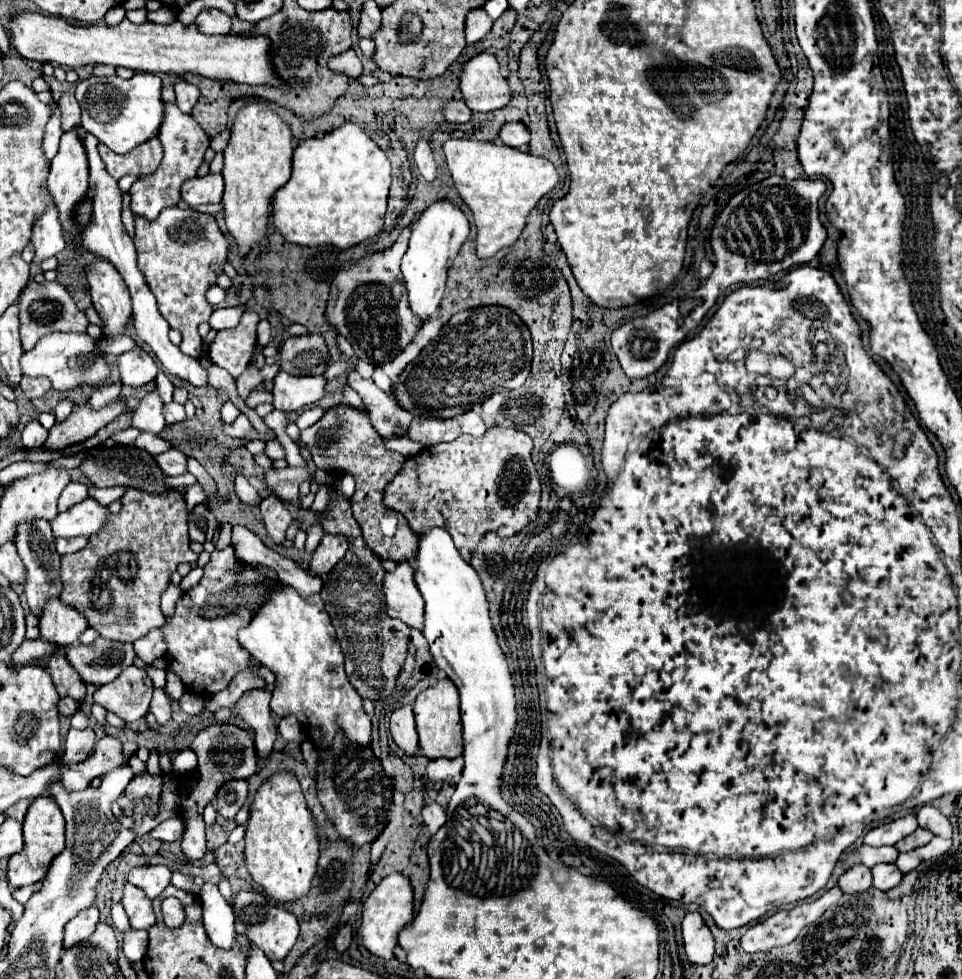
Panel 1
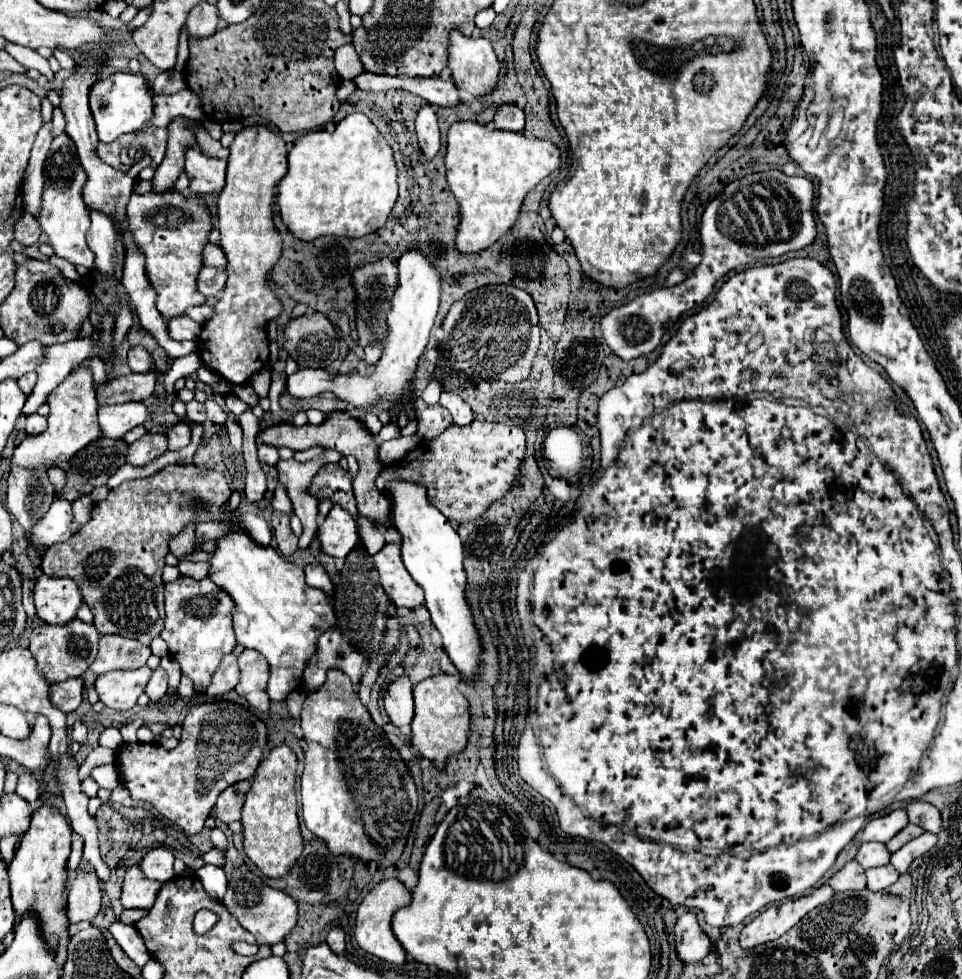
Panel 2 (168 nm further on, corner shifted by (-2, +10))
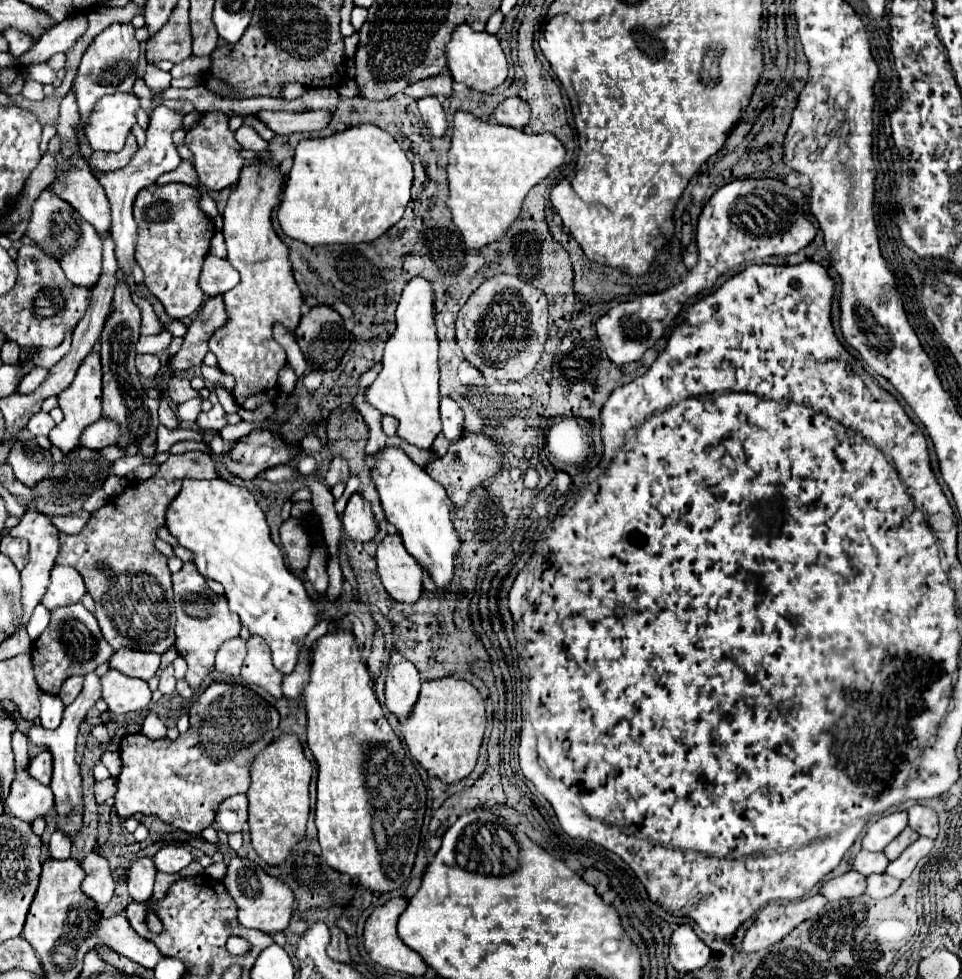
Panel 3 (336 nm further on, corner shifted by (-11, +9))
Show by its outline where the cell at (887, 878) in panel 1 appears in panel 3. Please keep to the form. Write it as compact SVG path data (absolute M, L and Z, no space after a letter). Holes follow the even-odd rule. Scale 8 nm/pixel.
M872 874L872 876L868 876L866 894L870 894L872 898L888 898L888 896L892 896L892 892L898 886L900 886L898 878L892 878L888 874Z

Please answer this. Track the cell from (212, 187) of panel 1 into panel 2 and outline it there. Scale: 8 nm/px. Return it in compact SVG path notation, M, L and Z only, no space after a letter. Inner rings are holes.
M197 143L187 147L185 171L189 175L189 181L191 181L189 189L193 193L205 195L205 193L221 191L225 185L225 169L227 169L225 159L207 157Z

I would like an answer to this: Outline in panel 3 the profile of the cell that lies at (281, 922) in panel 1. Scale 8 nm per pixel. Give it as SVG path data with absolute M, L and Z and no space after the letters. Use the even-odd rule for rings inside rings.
M232 858L228 862L228 874L224 880L224 886L228 894L232 894L236 906L238 906L238 916L240 924L244 928L254 928L266 934L276 934L284 932L290 924L292 912L294 912L294 894L284 882L268 876L258 864L246 858Z

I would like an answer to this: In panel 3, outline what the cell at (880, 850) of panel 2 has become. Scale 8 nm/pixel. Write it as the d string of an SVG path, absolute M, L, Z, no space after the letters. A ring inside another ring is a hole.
M860 850L856 860L854 860L854 870L862 872L864 876L870 874L880 874L886 870L888 866L888 858L882 852L868 852L868 850Z

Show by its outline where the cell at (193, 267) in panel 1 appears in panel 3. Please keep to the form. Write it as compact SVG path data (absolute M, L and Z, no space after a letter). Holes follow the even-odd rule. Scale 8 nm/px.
M164 184L164 186L148 186L148 190L140 190L136 196L134 206L136 222L138 222L138 244L136 244L136 262L144 270L144 284L148 290L164 304L166 314L170 318L184 318L200 310L204 292L198 286L198 278L202 272L204 258L210 248L210 240L214 236L214 224L212 220L202 212L200 208L200 194L196 188L188 184Z

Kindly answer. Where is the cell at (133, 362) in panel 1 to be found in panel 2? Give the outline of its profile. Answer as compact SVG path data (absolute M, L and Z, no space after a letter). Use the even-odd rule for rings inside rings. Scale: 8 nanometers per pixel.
M131 347L127 361L133 373L149 373L155 367L153 357L143 347Z

